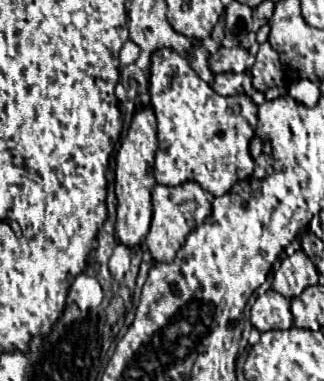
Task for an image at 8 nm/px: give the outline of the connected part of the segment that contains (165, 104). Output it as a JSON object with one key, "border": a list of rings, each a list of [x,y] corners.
{"border":[[[158,50],[156,54],[152,54],[152,62],[150,62],[150,86],[148,86],[148,92],[150,92],[150,108],[154,108],[154,116],[156,116],[156,122],[158,122],[158,150],[156,150],[156,162],[154,162],[154,178],[158,184],[162,186],[178,186],[182,182],[188,182],[188,180],[196,180],[204,190],[212,192],[214,196],[220,196],[220,194],[226,194],[232,184],[236,184],[238,180],[246,180],[252,176],[252,170],[254,170],[254,160],[248,152],[248,146],[250,146],[250,140],[254,138],[254,126],[256,126],[256,106],[252,104],[252,99],[246,94],[238,94],[235,96],[220,96],[216,94],[188,64],[186,58],[180,58],[180,54],[176,54],[174,50]]]}

